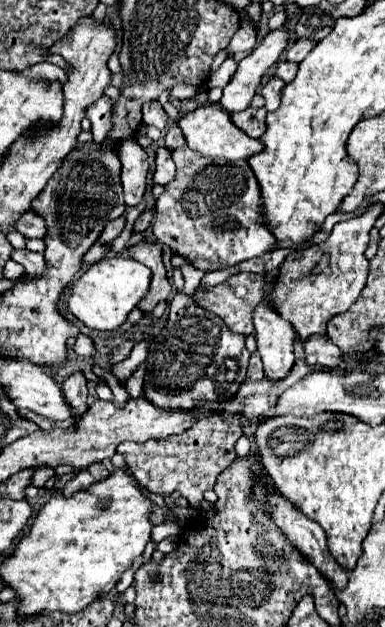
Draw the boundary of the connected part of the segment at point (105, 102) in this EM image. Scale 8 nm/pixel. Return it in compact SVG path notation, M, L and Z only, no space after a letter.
M101 95L99 101L95 101L93 105L85 109L85 117L93 125L91 133L93 133L95 143L103 147L105 139L113 131L113 101L107 95Z

